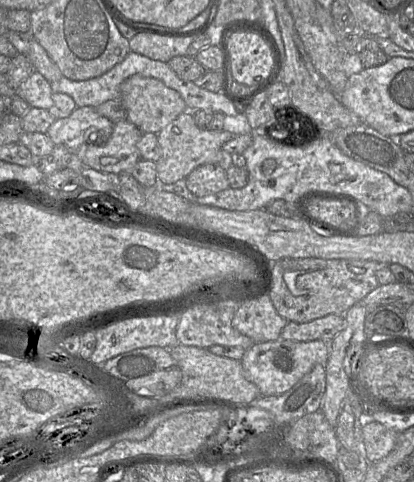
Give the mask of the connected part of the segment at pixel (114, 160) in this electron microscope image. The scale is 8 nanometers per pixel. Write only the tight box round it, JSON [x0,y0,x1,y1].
[79,119,142,173]

